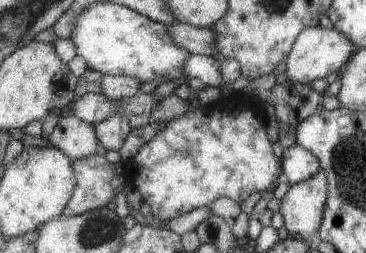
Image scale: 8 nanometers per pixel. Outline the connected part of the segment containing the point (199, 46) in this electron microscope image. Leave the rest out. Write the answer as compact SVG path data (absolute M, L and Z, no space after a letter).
M178 21L165 25L165 28L167 28L168 36L172 38L178 48L189 54L212 57L214 37L210 28L193 27Z

